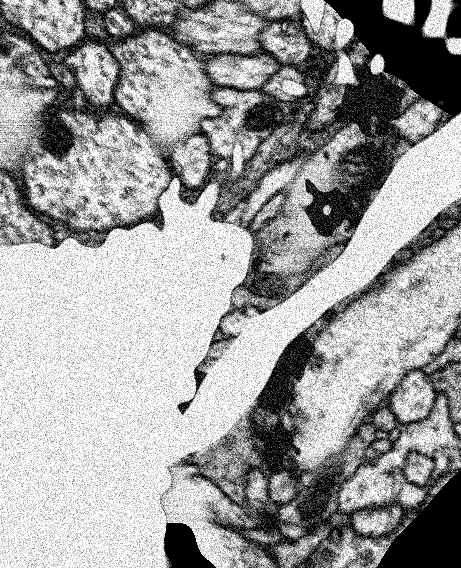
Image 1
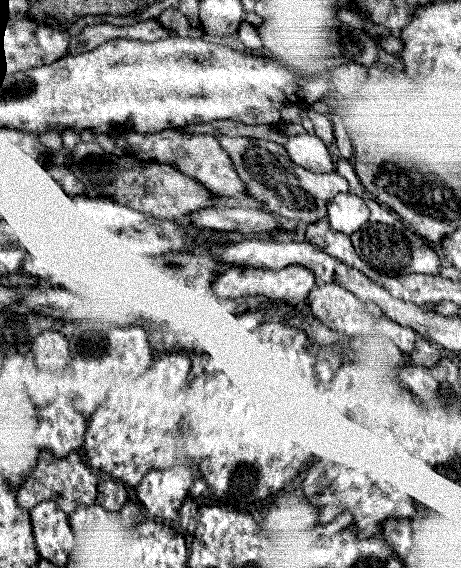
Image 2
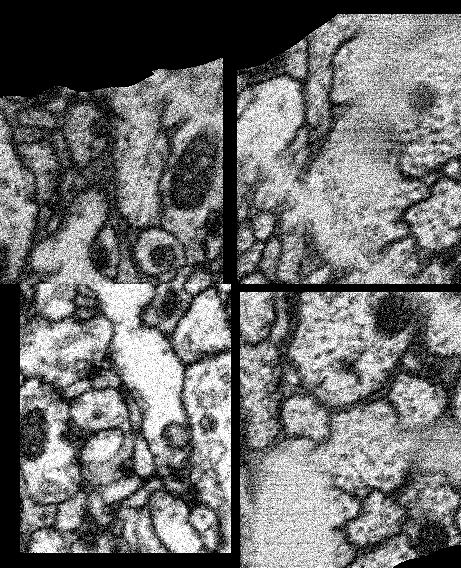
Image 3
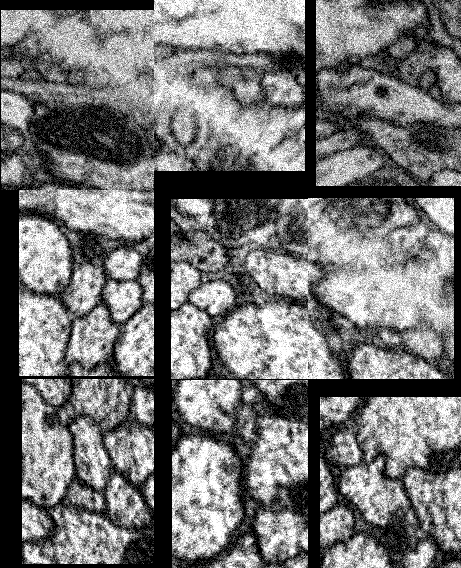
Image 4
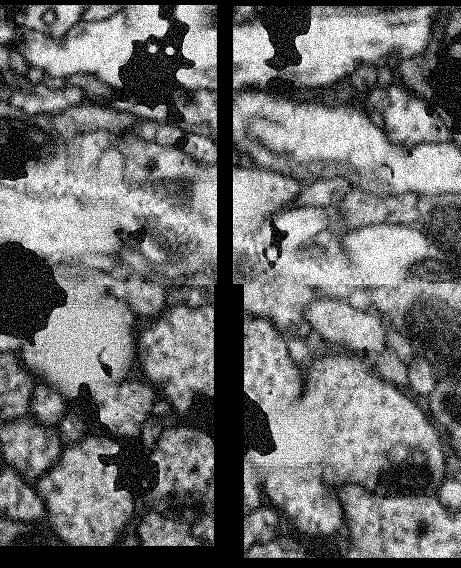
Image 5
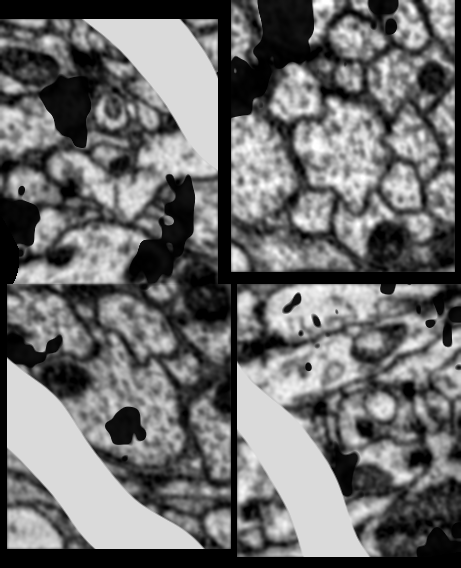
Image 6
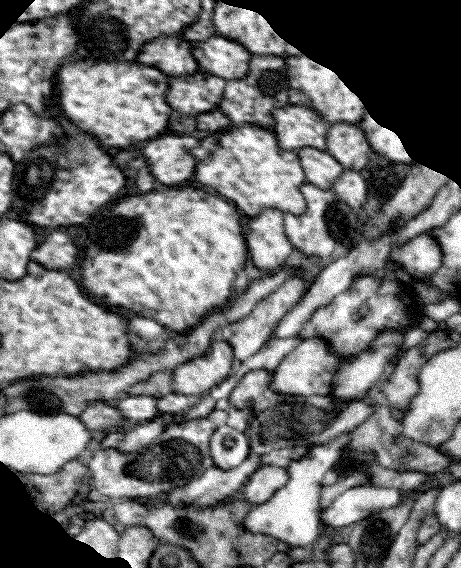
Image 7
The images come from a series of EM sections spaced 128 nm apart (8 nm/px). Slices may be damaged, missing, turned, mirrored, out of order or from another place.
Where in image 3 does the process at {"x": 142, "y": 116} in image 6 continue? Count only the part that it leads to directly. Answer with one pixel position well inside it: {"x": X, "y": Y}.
{"x": 195, "y": 176}

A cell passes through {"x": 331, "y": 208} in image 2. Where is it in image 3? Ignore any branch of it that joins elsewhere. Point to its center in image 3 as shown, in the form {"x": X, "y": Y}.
{"x": 155, "y": 250}

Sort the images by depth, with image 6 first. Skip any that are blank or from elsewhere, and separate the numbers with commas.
6, 3, 7, 2, 1, 4, 5

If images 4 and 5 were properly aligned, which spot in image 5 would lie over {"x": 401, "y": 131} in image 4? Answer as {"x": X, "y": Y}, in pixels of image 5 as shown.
{"x": 345, "y": 182}

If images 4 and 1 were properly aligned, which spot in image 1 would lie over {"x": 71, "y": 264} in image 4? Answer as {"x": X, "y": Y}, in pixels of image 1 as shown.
{"x": 311, "y": 45}

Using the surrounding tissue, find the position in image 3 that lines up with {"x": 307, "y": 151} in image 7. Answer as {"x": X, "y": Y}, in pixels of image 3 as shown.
{"x": 355, "y": 507}

